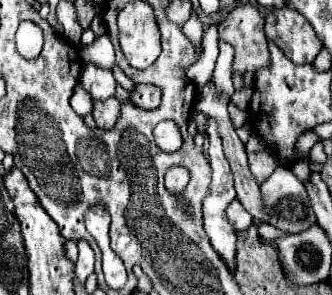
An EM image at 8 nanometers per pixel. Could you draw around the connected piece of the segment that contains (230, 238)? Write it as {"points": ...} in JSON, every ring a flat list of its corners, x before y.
{"points":[[213,119,207,121,207,137,209,137,209,151,207,153,209,153,209,163,213,169,213,181,211,181,209,195,203,201,203,225,205,225,205,231,211,239,213,249,223,257,223,261,229,265,229,269,235,271,235,229,225,221,225,209,235,199,237,193,233,191,233,173,229,171,229,161,225,159,221,135,217,135,217,123,213,123]]}

